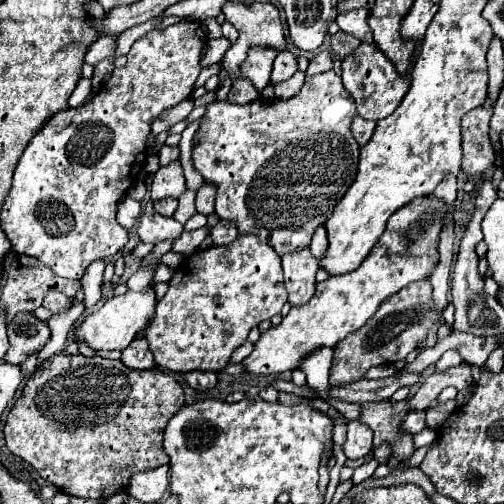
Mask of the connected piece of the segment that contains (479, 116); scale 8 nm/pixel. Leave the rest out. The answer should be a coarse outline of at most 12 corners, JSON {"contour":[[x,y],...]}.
{"contour":[[492,109],[462,119],[462,171],[482,175],[494,167]]}

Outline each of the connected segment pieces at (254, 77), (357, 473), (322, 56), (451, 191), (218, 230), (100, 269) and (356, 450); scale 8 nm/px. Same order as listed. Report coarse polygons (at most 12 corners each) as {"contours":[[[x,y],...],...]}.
{"contours":[[[250,51],[240,65],[244,79],[262,91],[272,73],[276,51]],[[373,458],[354,469],[354,483],[372,477],[379,463]],[[330,53],[310,59],[306,75],[320,75],[332,69]],[[450,175],[436,187],[434,195],[456,201],[456,177]],[[220,221],[212,231],[216,245],[230,245],[238,237],[236,225]],[[96,260],[86,269],[81,283],[84,305],[101,299],[106,263]],[[348,421],[344,455],[360,459],[372,449],[372,431]]]}

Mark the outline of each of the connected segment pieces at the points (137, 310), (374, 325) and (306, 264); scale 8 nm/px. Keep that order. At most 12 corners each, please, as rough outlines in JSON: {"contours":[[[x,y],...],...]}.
{"contours":[[[128,289],[88,315],[78,339],[126,349],[154,319],[156,291]],[[430,281],[334,347],[330,383],[406,359],[440,317]],[[310,251],[282,257],[288,303],[300,307],[316,291],[318,261]]]}

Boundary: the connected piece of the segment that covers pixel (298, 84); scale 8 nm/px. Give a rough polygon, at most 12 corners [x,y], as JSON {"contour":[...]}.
{"contour":[[298,71],[287,81],[273,83],[276,98],[288,99],[303,85],[305,73]]}

